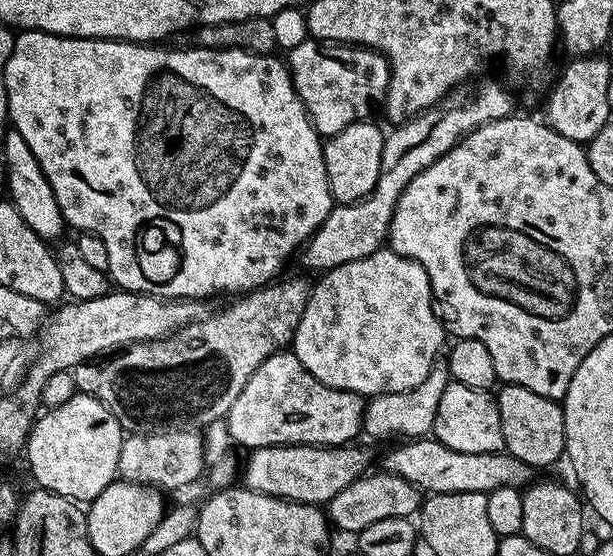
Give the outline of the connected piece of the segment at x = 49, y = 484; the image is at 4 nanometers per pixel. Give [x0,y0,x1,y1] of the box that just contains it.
[25,393,123,503]

